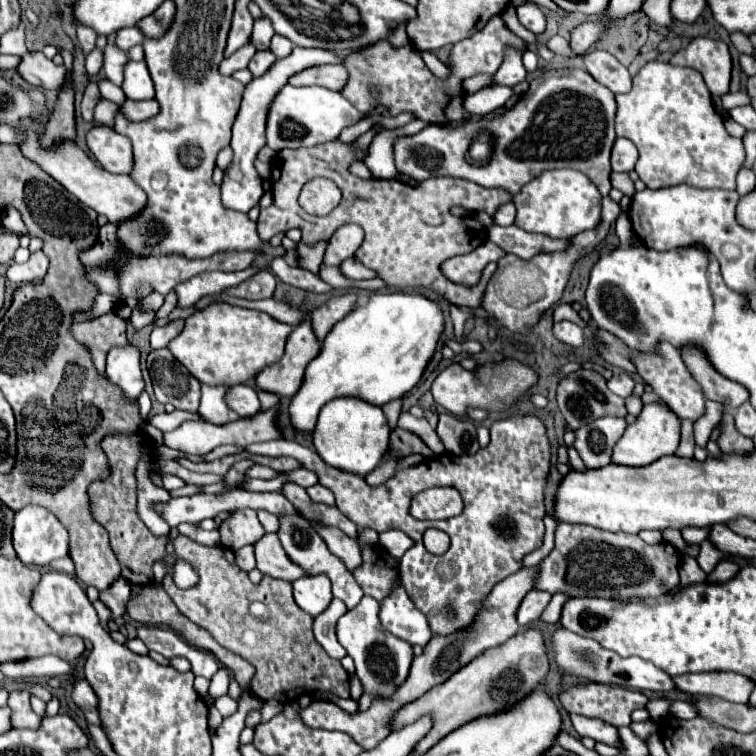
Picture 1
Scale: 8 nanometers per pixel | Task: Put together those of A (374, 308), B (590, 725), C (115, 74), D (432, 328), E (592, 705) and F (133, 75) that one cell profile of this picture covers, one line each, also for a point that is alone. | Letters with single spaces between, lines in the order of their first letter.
A D
B
C
E
F

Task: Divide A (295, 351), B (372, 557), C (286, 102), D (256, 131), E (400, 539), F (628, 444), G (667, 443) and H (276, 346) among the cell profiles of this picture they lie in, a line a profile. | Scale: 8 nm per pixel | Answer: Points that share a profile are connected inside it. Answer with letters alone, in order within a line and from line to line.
A
B
C
D
E
F G
H

